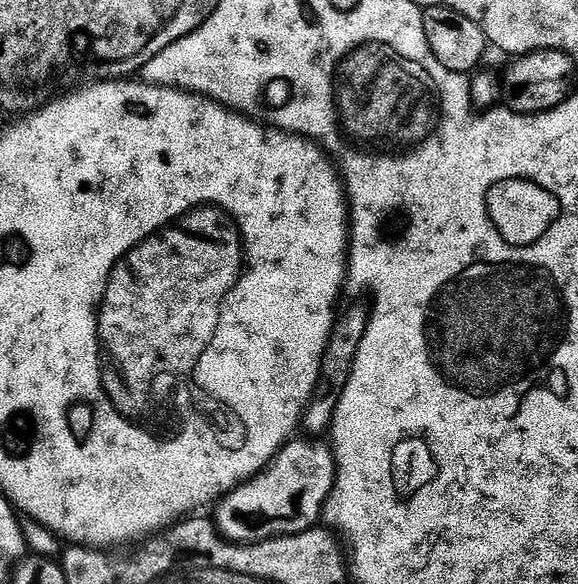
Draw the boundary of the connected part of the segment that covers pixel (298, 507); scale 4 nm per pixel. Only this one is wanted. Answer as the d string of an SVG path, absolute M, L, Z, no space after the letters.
M304 437L305 439L299 438L287 442L276 453L272 463L265 470L255 474L250 481L234 487L229 494L225 494L219 502L215 503L214 521L216 528L229 542L241 544L265 542L266 539L278 538L281 534L300 534L304 530L313 529L321 521L324 505L336 479L336 458L327 441L309 440L307 437Z

